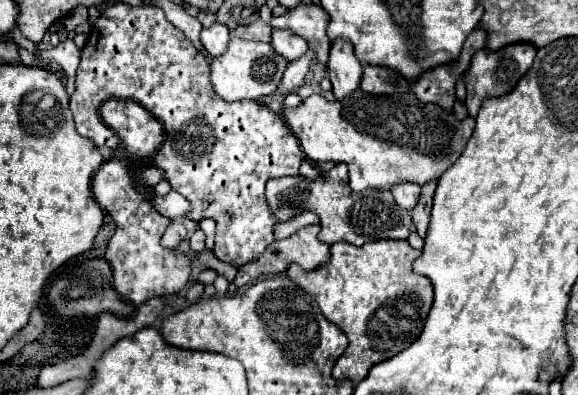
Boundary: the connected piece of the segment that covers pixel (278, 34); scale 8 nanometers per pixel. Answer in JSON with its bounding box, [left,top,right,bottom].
[270,29,308,61]

